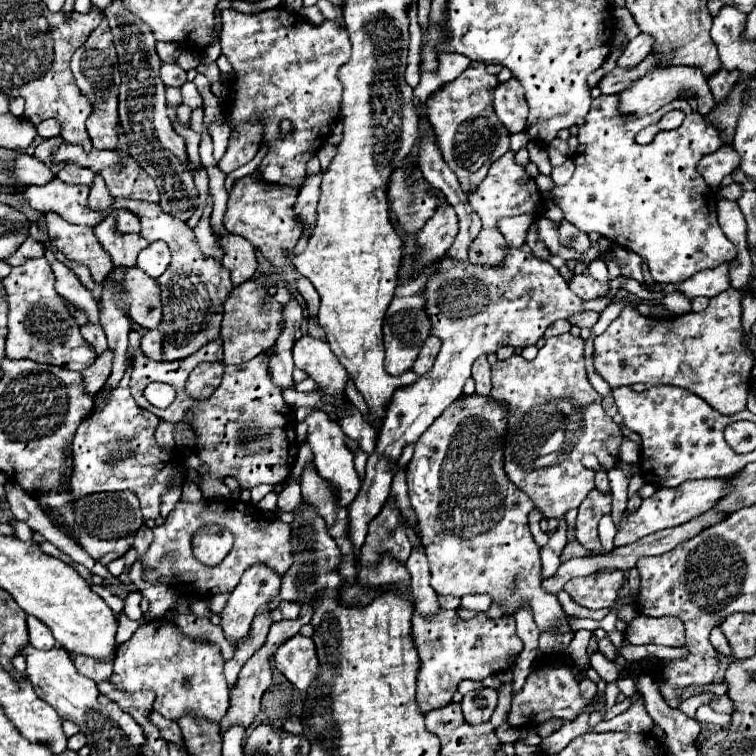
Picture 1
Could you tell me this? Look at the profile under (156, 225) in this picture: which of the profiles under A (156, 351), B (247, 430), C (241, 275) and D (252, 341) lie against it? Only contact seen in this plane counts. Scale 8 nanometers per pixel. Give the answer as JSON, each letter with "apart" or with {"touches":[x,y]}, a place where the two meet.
{"A":{"touches":[162,343]},"B":{"touches":[193,352]},"C":{"touches":[228,272]},"D":{"touches":[222,311]}}

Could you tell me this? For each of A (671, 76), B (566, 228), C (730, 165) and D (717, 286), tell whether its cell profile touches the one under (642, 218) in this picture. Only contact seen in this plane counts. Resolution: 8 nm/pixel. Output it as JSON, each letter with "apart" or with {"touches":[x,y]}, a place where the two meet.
{"A":{"touches":[645,114]},"B":{"touches":[576,227]},"C":{"touches":[701,172]},"D":{"touches":[706,269]}}

